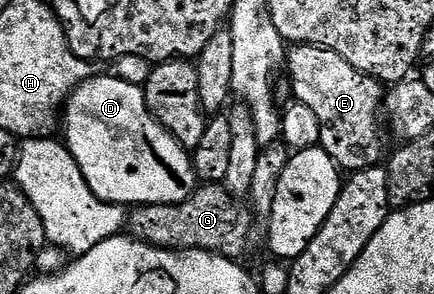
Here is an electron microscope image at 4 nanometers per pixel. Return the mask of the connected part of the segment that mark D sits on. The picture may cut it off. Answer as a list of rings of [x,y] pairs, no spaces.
[[[97,73],[73,87],[67,99],[62,142],[94,197],[113,205],[178,203],[197,188],[198,174],[192,168],[185,145],[148,114],[137,84],[132,84],[128,79],[119,79],[116,75]]]

